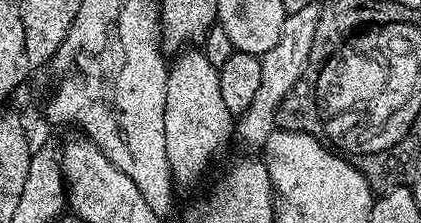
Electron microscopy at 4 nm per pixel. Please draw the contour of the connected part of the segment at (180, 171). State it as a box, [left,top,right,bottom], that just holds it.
[166,50,234,185]

